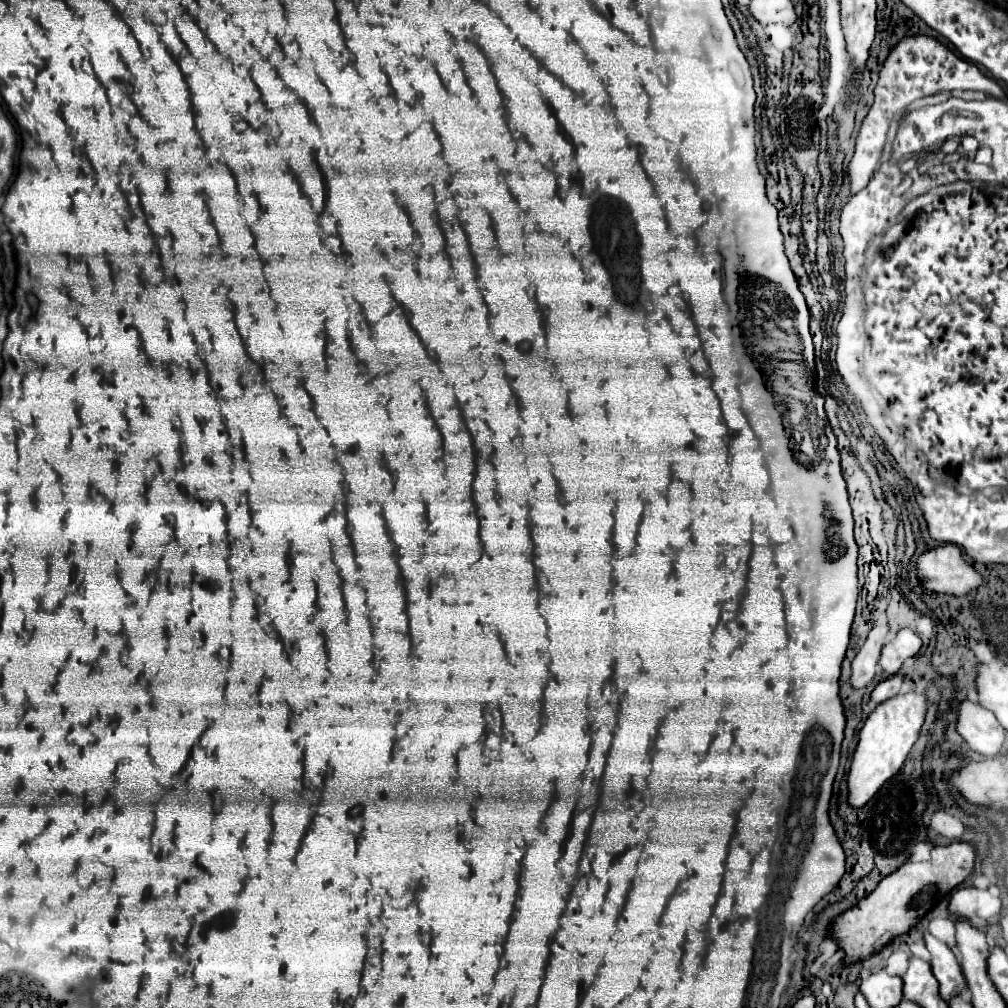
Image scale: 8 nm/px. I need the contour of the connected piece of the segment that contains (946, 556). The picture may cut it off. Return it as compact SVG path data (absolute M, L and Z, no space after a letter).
M954 544L924 552L918 558L918 576L928 590L950 596L970 594L986 584L986 578L966 564L962 552Z

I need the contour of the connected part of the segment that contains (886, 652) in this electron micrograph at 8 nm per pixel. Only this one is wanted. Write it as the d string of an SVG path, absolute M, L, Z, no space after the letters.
M904 628L896 634L894 640L890 640L884 648L882 648L882 656L880 656L880 666L888 672L888 674L896 674L902 666L902 662L910 656L916 656L918 650L922 648L922 638L910 630Z

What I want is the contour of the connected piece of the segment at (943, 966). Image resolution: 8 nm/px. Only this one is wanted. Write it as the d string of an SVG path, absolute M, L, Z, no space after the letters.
M928 930L924 932L924 942L932 954L932 972L936 980L940 982L942 998L948 1000L952 994L960 994L966 982L964 982L964 976L954 952L942 940L932 936Z

